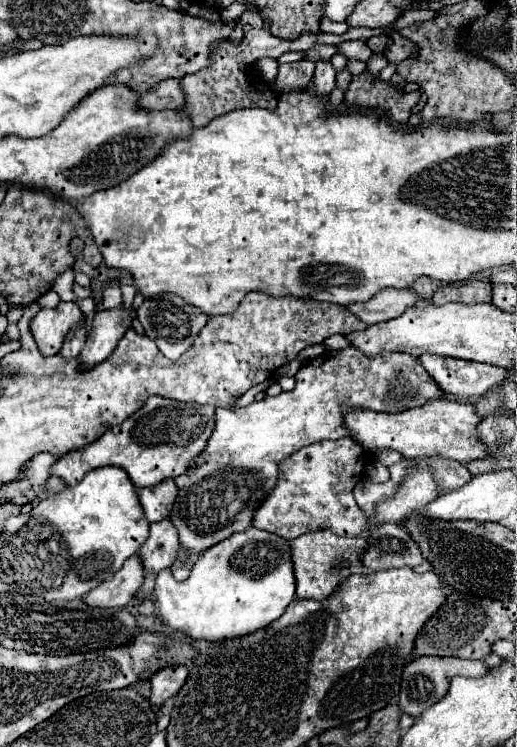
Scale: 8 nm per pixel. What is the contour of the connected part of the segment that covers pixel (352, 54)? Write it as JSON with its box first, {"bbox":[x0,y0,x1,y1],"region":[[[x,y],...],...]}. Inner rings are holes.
{"bbox":[337,41,371,61],"region":[[[345,41],[345,43],[337,43],[337,49],[347,57],[347,59],[359,59],[359,61],[367,61],[371,57],[369,47],[365,45],[365,41]]]}

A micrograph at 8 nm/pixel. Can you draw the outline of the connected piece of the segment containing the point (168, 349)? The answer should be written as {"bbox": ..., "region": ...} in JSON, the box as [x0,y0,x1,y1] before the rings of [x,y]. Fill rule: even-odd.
{"bbox":[137,293,209,359],"region":[[[167,293],[167,295],[159,295],[155,299],[145,299],[143,305],[137,309],[137,319],[145,327],[145,335],[155,341],[155,345],[165,353],[165,357],[177,359],[193,345],[193,341],[197,339],[197,333],[205,327],[209,317],[199,313],[199,309],[185,305],[181,301],[181,297]],[[173,299],[177,299],[177,301],[173,303]]]}

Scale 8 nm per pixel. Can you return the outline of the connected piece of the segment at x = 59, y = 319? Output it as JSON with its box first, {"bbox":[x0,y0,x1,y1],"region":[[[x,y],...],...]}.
{"bbox":[31,301,85,355],"region":[[[61,301],[55,309],[41,309],[31,321],[31,333],[43,355],[55,355],[69,329],[81,325],[85,315],[77,301]]]}

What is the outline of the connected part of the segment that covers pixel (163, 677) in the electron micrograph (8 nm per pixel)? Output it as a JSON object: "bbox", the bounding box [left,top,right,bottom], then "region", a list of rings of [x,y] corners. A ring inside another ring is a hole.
{"bbox":[151,665,189,705],"region":[[[185,665],[167,667],[161,669],[151,677],[151,703],[163,705],[169,697],[175,697],[181,691],[181,685],[185,685],[185,679],[189,677],[189,669]]]}

